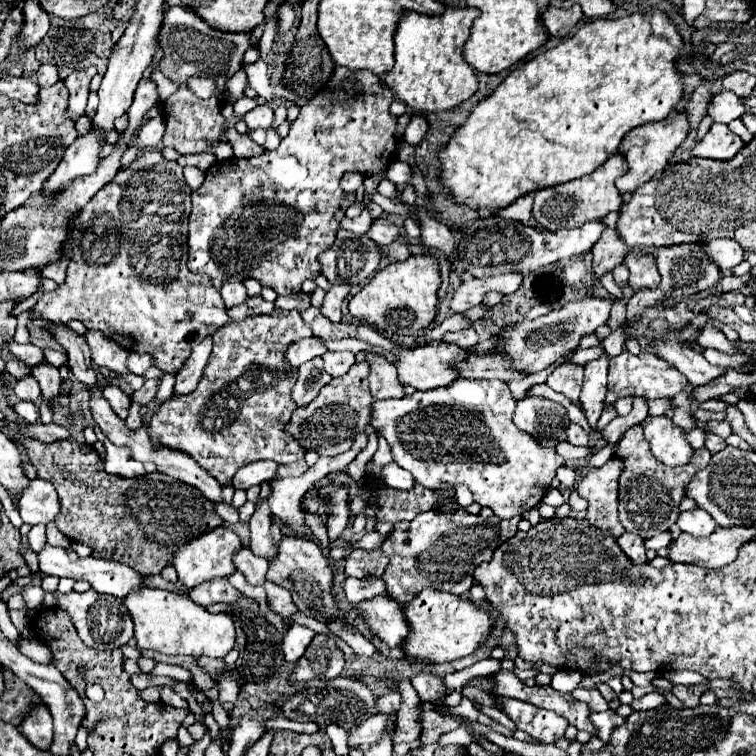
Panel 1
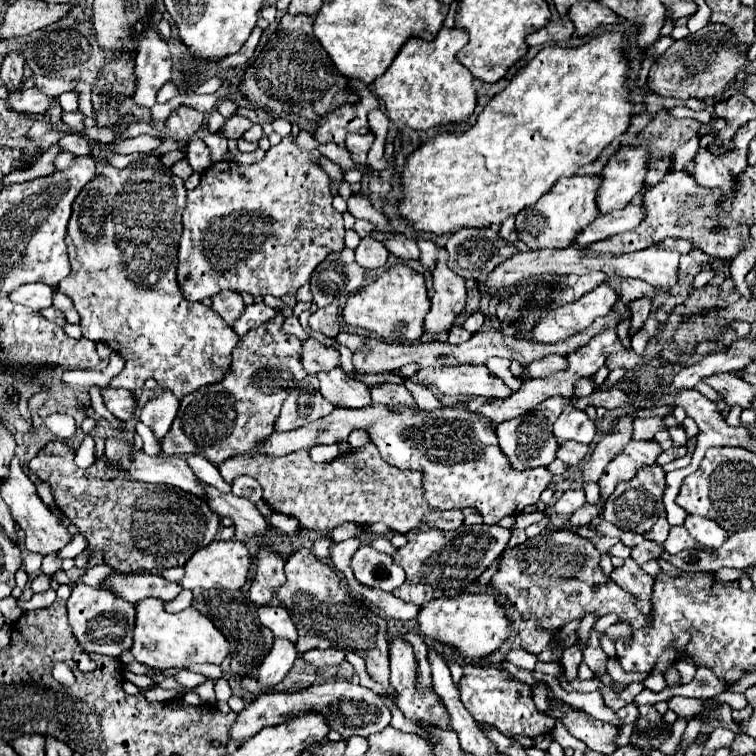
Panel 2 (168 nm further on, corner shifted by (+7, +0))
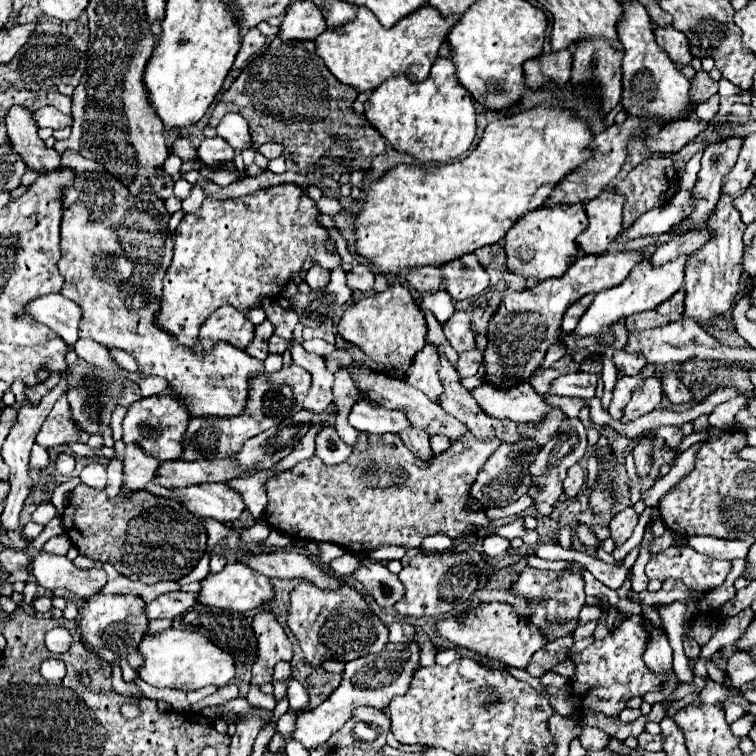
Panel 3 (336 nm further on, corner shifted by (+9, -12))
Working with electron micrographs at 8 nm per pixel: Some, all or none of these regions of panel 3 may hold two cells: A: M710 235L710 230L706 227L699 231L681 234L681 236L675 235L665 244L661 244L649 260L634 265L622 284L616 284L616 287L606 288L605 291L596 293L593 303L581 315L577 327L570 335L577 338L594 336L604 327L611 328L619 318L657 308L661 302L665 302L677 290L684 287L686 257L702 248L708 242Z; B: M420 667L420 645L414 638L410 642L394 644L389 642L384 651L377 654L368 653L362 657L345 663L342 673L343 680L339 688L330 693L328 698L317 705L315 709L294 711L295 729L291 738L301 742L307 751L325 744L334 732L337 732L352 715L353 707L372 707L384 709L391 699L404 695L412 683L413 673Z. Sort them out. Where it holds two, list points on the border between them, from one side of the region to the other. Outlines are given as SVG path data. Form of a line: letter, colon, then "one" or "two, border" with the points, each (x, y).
A: two, border (685, 257), (683, 255), (678, 256), (659, 266), (652, 266), (645, 262)
B: one

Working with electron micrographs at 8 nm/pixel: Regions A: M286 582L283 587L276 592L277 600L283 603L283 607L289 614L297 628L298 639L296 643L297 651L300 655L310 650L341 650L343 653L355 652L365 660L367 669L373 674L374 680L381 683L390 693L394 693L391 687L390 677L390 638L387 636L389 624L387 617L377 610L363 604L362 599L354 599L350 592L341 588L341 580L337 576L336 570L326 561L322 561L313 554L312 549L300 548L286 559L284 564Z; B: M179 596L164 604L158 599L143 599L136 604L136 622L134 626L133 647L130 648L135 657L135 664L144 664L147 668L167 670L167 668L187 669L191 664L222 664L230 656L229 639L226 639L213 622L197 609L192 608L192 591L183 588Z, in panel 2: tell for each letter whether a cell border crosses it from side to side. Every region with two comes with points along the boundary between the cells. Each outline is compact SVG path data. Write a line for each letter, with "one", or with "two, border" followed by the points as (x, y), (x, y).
A: one
B: two, border (164, 604), (163, 606), (170, 613), (190, 607)

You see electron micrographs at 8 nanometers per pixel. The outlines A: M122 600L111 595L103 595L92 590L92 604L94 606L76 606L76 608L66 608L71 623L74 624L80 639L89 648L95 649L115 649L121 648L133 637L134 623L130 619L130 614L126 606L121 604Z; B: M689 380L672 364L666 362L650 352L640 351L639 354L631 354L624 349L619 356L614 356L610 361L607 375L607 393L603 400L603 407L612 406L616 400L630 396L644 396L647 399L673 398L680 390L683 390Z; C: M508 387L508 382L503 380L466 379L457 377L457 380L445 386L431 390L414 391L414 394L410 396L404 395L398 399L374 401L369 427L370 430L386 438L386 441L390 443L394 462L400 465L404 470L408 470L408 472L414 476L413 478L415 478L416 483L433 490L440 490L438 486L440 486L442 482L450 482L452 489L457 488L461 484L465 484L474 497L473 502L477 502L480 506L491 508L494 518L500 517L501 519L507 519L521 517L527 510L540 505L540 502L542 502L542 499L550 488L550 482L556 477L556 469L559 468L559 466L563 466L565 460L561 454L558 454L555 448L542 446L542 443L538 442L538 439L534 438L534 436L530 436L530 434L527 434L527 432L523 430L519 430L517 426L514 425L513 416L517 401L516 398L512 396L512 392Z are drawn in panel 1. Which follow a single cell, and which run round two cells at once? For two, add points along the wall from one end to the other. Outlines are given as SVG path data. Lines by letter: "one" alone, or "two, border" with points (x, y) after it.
A: one
B: one
C: one

